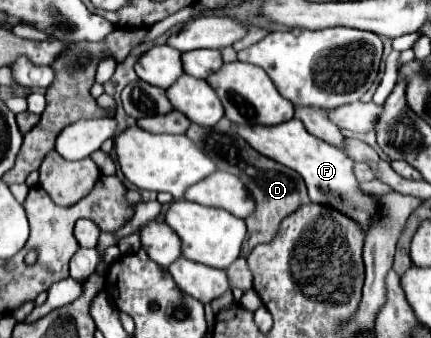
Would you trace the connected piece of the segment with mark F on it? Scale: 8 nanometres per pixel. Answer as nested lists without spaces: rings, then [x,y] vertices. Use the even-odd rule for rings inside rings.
[[[297,118],[283,124],[275,124],[275,126],[235,126],[235,132],[245,142],[249,142],[249,146],[255,148],[259,154],[299,172],[307,184],[311,202],[335,206],[337,210],[343,210],[343,214],[347,214],[349,218],[355,218],[359,226],[367,230],[369,222],[373,220],[377,198],[367,196],[357,188],[357,180],[353,176],[353,160],[347,158],[343,150],[309,134]]]

